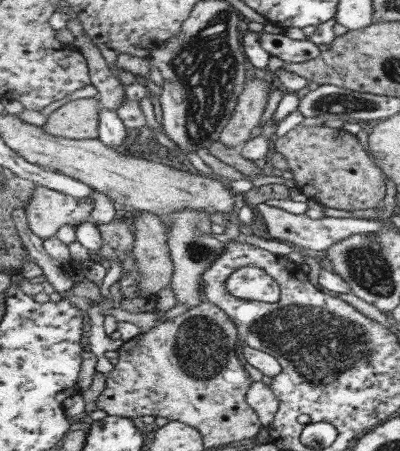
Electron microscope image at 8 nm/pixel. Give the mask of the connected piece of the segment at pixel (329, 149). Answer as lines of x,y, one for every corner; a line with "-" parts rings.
327,126
291,128
274,141
274,149
285,158
293,174
294,187
306,199
341,211
383,208
384,175
366,155
357,138
345,130

